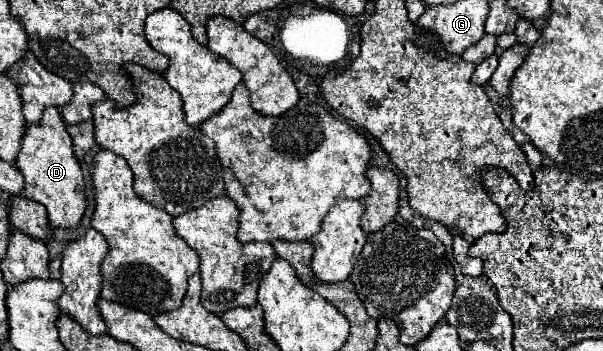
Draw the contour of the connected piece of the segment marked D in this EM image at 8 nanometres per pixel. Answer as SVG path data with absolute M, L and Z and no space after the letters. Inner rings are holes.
M46 108L38 124L26 124L22 136L22 148L16 160L18 170L24 176L24 196L42 204L48 212L48 222L54 228L76 228L84 216L84 176L72 150L72 138L66 132L66 124L58 108Z

